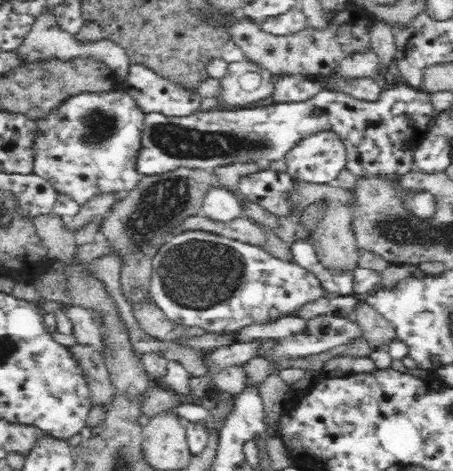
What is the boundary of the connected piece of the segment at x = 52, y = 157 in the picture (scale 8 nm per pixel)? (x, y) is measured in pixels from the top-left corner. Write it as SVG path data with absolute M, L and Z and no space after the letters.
M125 89L103 92L85 91L84 93L74 94L65 98L59 106L49 110L49 114L43 116L43 120L39 118L39 122L35 124L35 138L33 138L33 146L31 146L31 151L33 151L32 174L36 174L49 181L58 193L67 195L71 200L74 200L78 208L85 206L89 200L93 200L95 196L101 196L101 194L106 194L106 196L111 196L111 194L123 196L130 190L133 190L137 186L137 182L141 180L141 174L139 174L139 169L137 169L137 154L139 154L142 148L145 116L146 114L139 108L137 101Z

